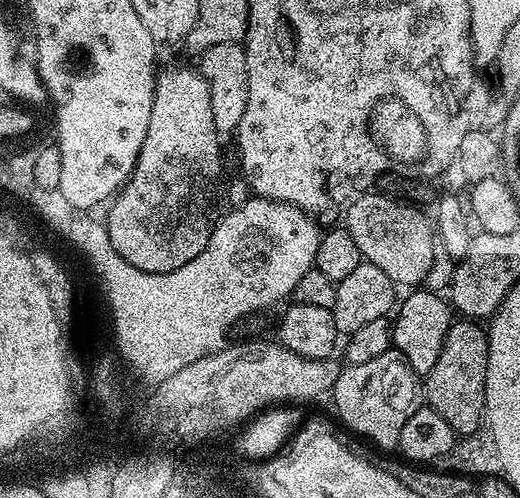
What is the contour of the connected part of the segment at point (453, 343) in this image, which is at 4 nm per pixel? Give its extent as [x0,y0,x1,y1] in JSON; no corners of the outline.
[425,320,489,436]

